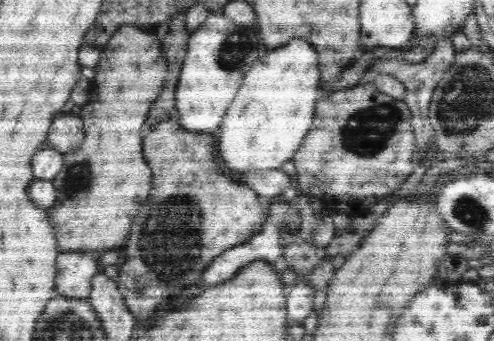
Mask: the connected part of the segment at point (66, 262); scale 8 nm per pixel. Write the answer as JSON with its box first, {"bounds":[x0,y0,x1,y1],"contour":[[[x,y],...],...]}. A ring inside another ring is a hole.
{"bounds":[56,254,102,301],"contour":[[[58,254],[56,268],[57,294],[89,301],[93,277],[102,270],[98,260],[92,254]]]}

